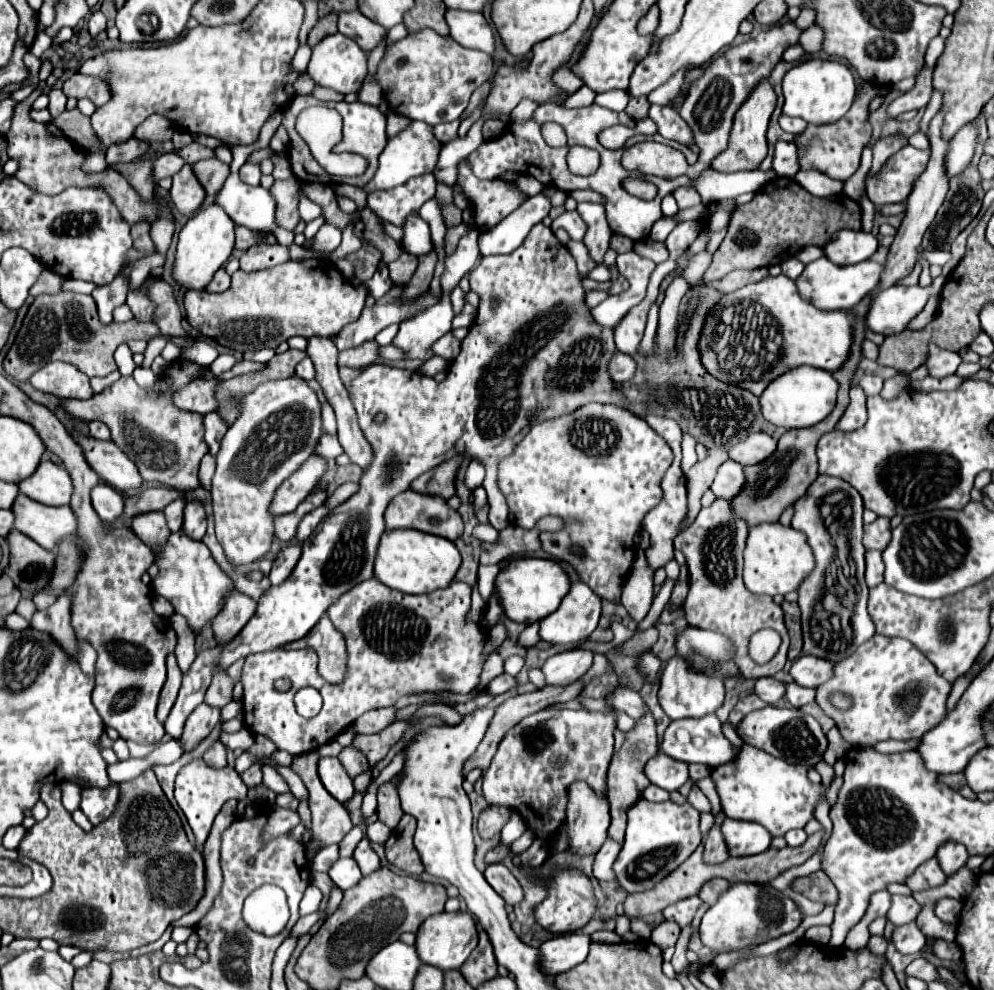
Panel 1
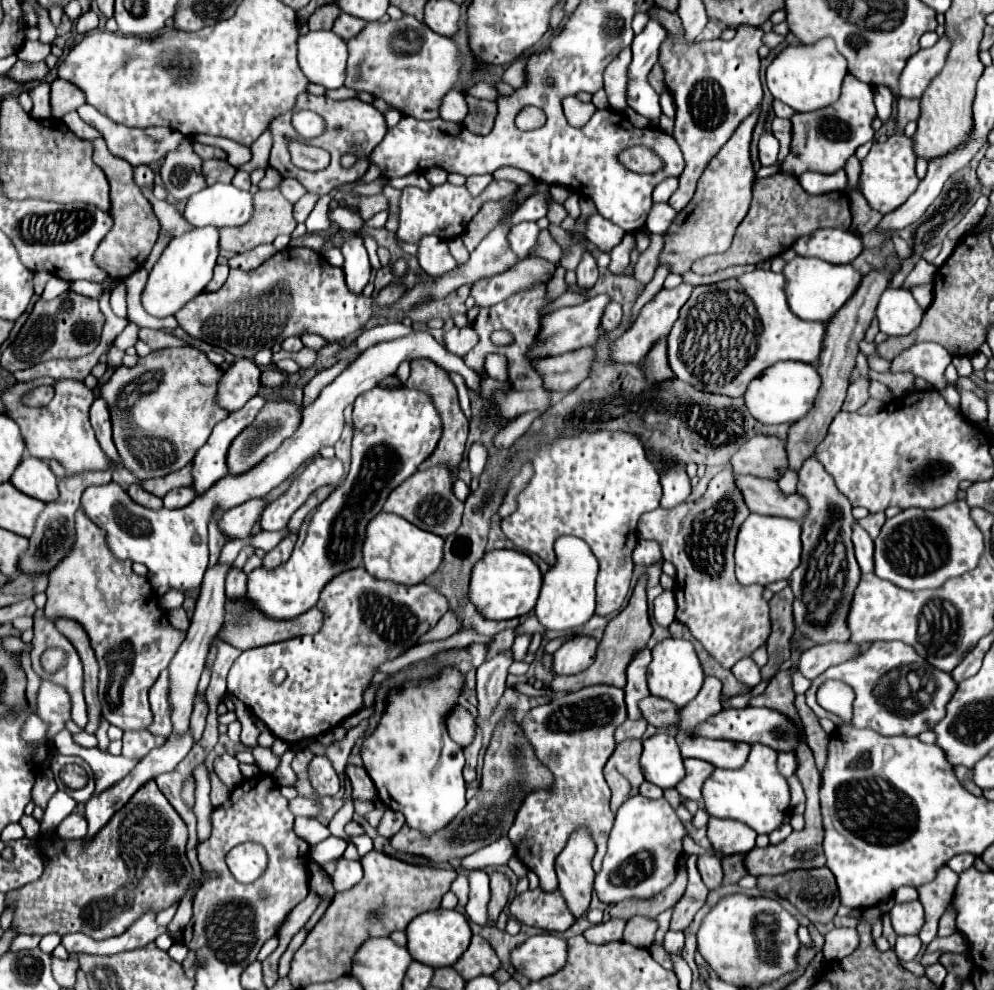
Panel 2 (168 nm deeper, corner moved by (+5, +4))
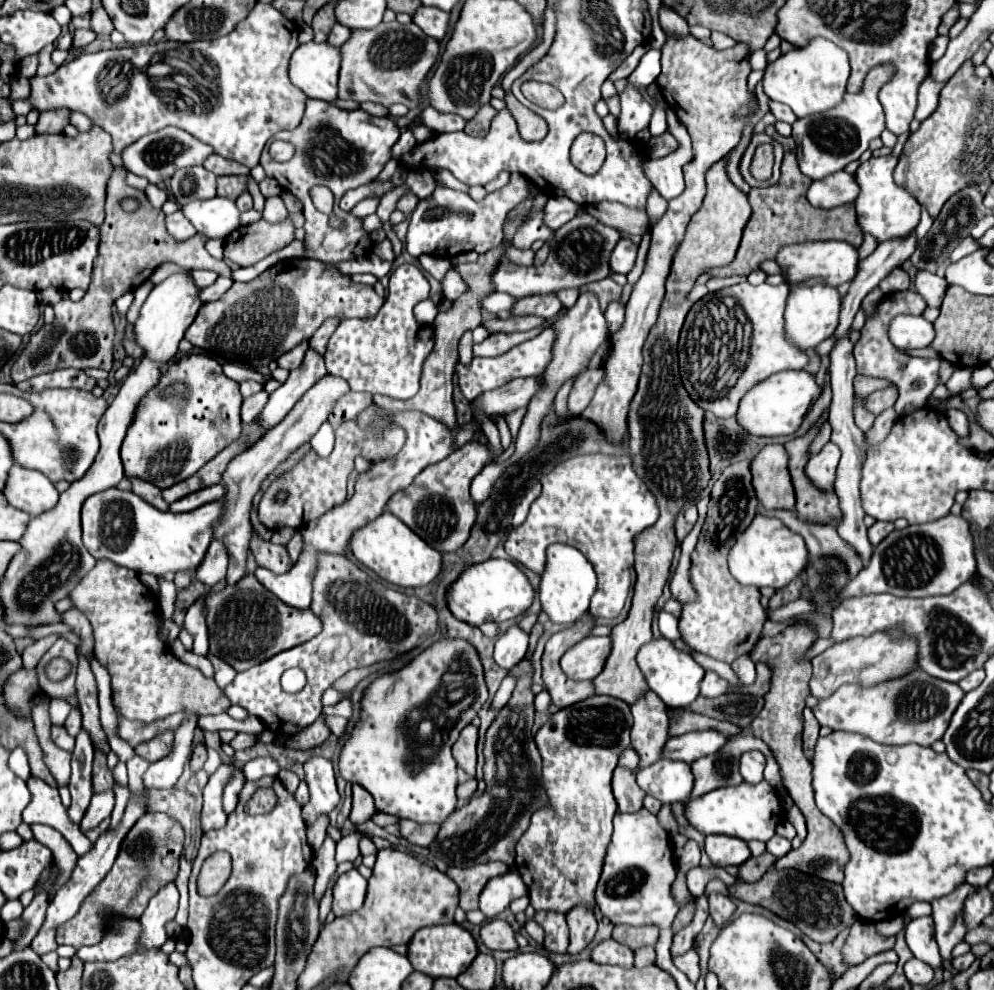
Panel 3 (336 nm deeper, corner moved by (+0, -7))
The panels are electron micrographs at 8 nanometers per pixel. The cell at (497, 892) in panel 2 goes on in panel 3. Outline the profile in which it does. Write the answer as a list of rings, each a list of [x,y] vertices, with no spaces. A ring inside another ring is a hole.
[[[496,917],[496,919],[482,925],[480,939],[488,949],[504,949],[504,951],[518,949],[516,941],[514,941],[512,927],[500,917]]]

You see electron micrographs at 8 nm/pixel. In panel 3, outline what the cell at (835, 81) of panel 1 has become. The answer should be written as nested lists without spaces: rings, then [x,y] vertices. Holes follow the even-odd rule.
[[[812,39],[802,49],[792,49],[780,55],[776,61],[768,63],[764,71],[764,93],[778,103],[788,105],[796,117],[808,117],[814,113],[822,113],[838,105],[846,91],[846,81],[850,75],[848,55],[826,39]]]

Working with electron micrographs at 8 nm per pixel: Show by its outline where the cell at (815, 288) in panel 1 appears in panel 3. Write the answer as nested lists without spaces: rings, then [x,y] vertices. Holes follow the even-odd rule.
[[[816,283],[816,285],[790,285],[788,293],[788,303],[786,303],[786,335],[788,339],[800,347],[800,349],[812,349],[830,335],[834,335],[838,321],[840,321],[840,305],[842,305],[842,295],[836,287],[826,285],[826,283]]]

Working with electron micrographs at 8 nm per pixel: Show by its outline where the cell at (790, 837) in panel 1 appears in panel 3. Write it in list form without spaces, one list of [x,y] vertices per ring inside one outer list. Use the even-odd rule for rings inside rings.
[[[774,835],[768,843],[766,843],[766,851],[768,853],[772,853],[774,857],[784,857],[790,849],[792,849],[792,843],[790,843],[790,839],[786,839],[786,837],[780,837],[780,835]]]

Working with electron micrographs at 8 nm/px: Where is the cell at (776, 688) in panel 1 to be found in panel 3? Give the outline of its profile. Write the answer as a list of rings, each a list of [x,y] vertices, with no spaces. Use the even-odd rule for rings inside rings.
[[[738,657],[732,663],[732,669],[738,675],[738,681],[742,685],[754,685],[754,681],[756,681],[756,669],[754,669],[754,661],[750,661],[750,657]]]

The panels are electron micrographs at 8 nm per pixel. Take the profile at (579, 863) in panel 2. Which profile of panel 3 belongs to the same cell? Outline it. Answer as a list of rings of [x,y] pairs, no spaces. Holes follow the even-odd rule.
[[[576,905],[574,909],[570,909],[570,913],[566,913],[566,921],[568,921],[568,927],[570,927],[568,953],[576,955],[594,939],[596,915],[590,907]]]

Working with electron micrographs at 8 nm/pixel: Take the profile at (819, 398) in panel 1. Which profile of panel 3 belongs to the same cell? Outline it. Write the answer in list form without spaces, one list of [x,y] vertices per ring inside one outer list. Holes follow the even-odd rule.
[[[780,371],[776,375],[770,375],[762,383],[758,383],[742,397],[740,409],[738,409],[738,423],[748,433],[758,437],[792,435],[804,421],[804,415],[808,413],[808,409],[820,397],[820,393],[822,393],[822,387],[808,371]]]

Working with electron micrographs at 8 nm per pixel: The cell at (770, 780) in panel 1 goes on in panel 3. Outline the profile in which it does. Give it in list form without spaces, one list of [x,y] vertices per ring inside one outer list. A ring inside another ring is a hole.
[[[760,781],[758,785],[740,783],[736,787],[720,787],[714,789],[690,803],[686,803],[686,817],[692,827],[696,827],[704,835],[730,835],[744,841],[768,841],[776,833],[776,825],[784,819],[782,803],[776,791],[768,781]]]

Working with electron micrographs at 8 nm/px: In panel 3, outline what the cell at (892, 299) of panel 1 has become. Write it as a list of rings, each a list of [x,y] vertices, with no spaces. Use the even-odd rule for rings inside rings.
[[[896,315],[890,321],[888,337],[898,349],[918,349],[928,347],[934,339],[934,327],[922,315]]]

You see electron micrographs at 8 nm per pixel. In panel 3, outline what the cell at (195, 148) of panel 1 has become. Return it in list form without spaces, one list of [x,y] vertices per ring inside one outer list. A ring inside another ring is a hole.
[[[214,153],[204,161],[204,167],[206,167],[208,171],[212,171],[214,175],[248,175],[248,173],[250,173],[248,167],[238,165],[236,161],[224,159],[224,157],[214,155]]]

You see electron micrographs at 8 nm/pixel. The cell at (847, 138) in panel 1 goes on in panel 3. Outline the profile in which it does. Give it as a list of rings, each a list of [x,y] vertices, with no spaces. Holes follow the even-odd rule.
[[[888,67],[872,69],[860,93],[846,93],[844,101],[834,109],[798,119],[792,125],[792,137],[798,145],[800,171],[806,177],[814,181],[814,179],[824,179],[836,171],[842,171],[850,161],[856,161],[868,149],[868,143],[874,137],[880,137],[880,133],[886,127],[884,127],[884,111],[878,101],[878,89],[882,83],[888,81],[890,75],[892,69]]]

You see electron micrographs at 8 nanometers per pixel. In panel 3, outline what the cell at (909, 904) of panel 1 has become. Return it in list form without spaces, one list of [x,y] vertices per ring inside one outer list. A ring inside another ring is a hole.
[[[918,917],[906,925],[906,943],[916,959],[928,963],[930,967],[942,965],[938,945],[934,941],[932,917]]]

